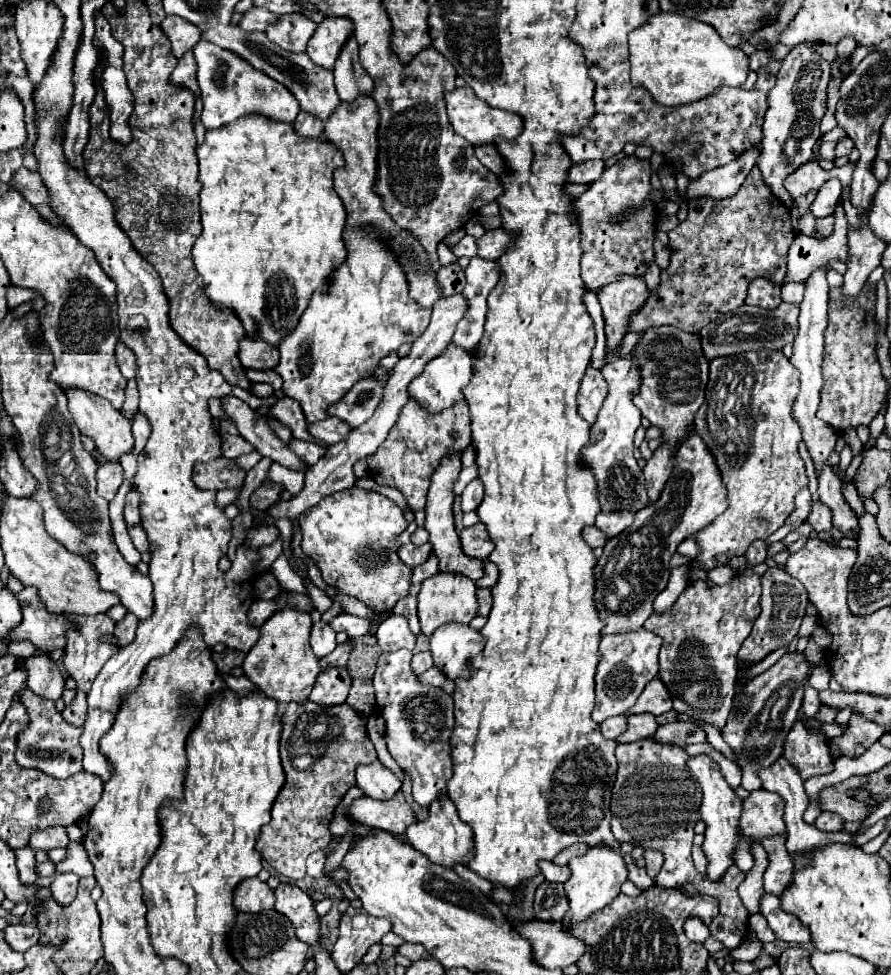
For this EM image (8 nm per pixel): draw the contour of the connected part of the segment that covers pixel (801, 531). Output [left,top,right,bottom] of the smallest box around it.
[785,521,813,545]

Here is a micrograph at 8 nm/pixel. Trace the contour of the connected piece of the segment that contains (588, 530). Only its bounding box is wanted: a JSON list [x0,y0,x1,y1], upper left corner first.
[583,527,607,547]

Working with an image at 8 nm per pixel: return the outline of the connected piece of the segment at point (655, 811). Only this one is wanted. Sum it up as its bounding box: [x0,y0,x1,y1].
[611,739,749,949]

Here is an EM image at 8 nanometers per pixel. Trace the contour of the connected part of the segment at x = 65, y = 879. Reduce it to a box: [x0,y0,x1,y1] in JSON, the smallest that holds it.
[51,873,79,905]

